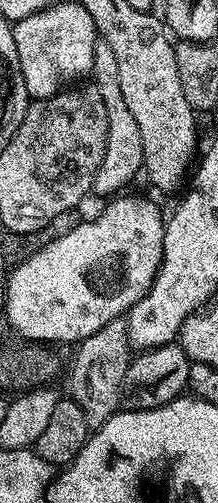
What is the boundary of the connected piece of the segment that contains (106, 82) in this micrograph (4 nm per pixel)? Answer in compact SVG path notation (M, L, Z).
M99 39L94 46L94 71L92 84L100 90L100 98L104 98L104 110L108 110L108 142L104 150L104 158L96 170L96 178L92 189L93 195L115 197L120 188L130 183L134 175L143 169L142 143L140 142L140 126L136 126L136 118L128 111L124 103L124 93L120 91L120 74L116 67L116 58L112 55L112 46Z

